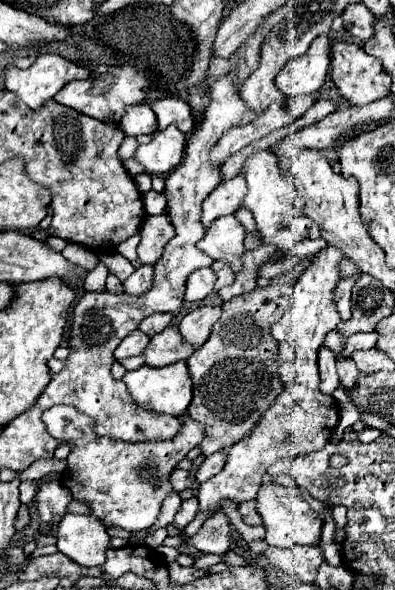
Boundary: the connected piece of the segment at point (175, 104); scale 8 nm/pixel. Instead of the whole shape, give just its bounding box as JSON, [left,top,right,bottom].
[151,98,195,134]

